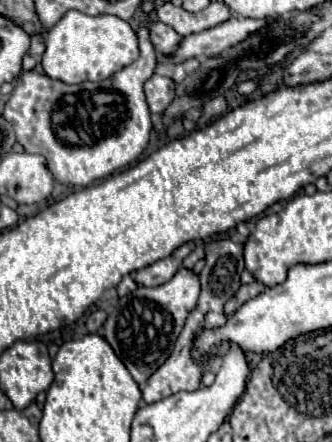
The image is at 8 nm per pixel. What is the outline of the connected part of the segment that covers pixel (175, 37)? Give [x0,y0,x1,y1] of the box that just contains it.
[147,20,183,56]

